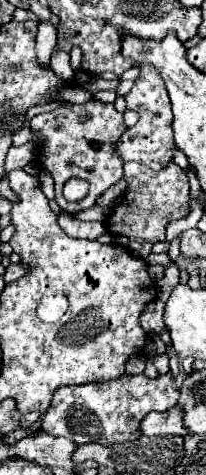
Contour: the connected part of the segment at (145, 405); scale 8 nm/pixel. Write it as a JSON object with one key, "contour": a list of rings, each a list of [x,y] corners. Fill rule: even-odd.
{"contour":[[[170,373],[156,379],[144,375],[122,375],[102,385],[60,387],[52,395],[52,403],[42,417],[42,431],[54,437],[68,437],[76,445],[102,443],[114,445],[132,441],[140,435],[140,421],[150,411],[166,411],[178,403],[178,389]]]}

